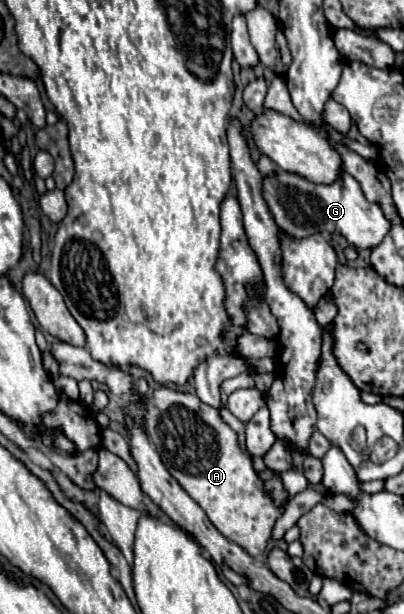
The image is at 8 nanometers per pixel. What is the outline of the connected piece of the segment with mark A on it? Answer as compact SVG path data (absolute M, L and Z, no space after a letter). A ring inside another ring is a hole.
M158 388L144 400L146 410L146 434L156 446L166 470L178 480L178 484L198 502L198 506L206 512L210 522L218 528L218 532L242 546L250 556L260 556L270 542L270 532L276 518L282 514L282 508L276 508L272 500L262 492L262 480L256 474L250 456L240 448L238 434L220 418L218 410L202 404L198 396L184 394L170 388Z

